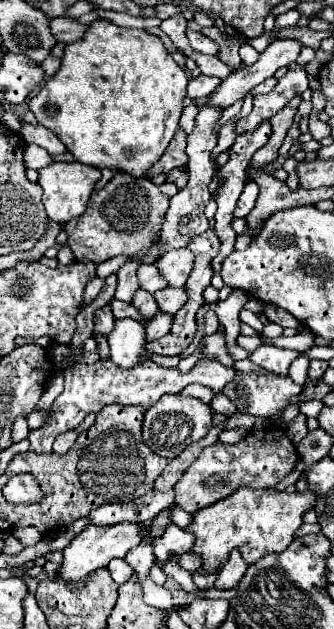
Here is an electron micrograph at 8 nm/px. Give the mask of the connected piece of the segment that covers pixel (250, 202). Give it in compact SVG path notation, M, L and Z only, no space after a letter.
M247 182L245 190L241 192L241 196L237 200L237 206L233 210L235 218L245 218L253 210L253 206L257 202L257 194L259 194L259 186L255 182Z

